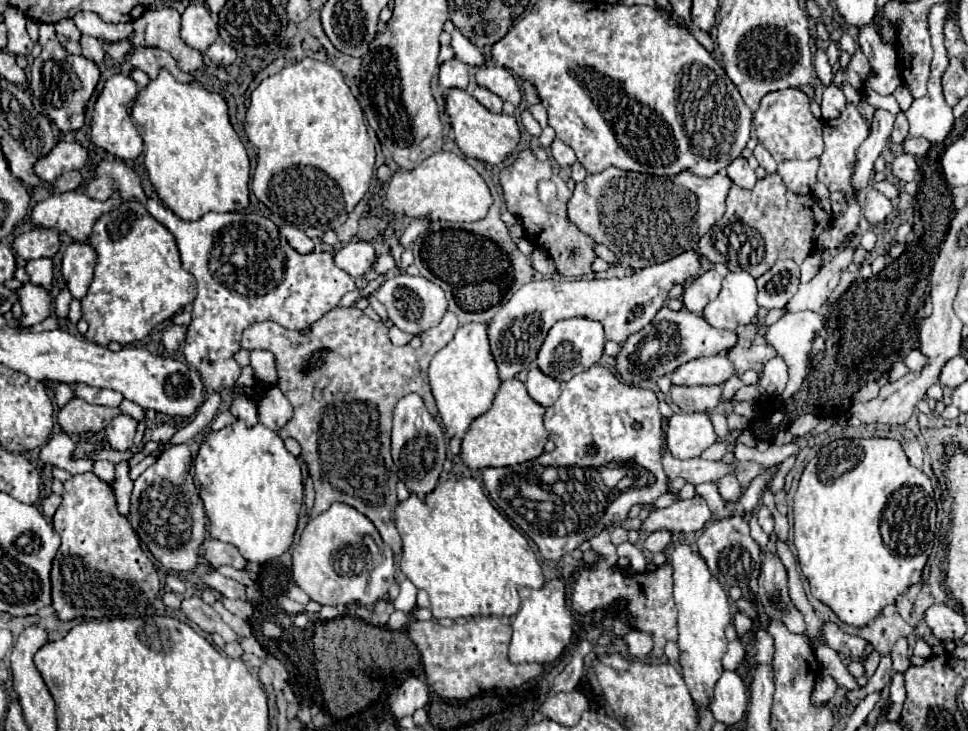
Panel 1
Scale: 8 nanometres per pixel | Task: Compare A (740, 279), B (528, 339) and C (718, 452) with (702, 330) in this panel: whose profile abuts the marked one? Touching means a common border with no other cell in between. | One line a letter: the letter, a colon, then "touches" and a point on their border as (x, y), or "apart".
A: touches (714, 326)
B: touches (644, 326)
C: apart

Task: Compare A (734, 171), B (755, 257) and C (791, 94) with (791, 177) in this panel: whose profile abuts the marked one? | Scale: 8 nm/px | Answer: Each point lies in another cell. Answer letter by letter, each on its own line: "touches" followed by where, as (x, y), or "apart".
A: apart
B: touches (790, 189)
C: touches (797, 159)

